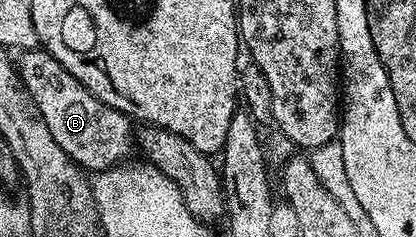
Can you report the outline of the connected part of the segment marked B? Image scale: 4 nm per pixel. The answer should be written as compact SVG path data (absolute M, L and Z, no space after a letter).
M44 49L23 50L17 55L16 69L23 88L30 95L34 107L40 112L52 140L64 148L72 161L87 172L111 170L130 154L135 145L136 134L130 130L131 119L116 108L104 104L60 60L56 60Z

